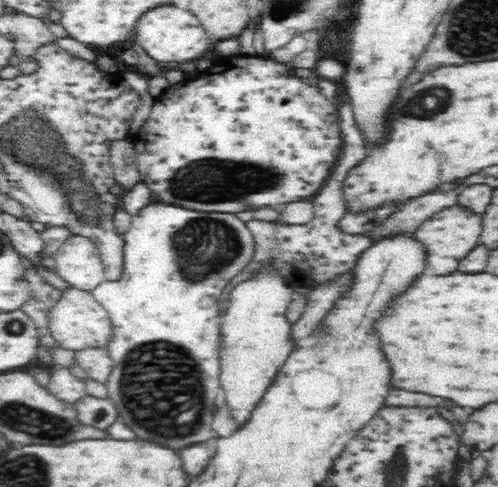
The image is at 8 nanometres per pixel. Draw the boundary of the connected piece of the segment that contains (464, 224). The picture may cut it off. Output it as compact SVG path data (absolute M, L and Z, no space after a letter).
M454 206L432 215L430 220L425 220L412 234L412 239L424 246L426 254L426 268L436 276L446 276L456 272L458 262L476 246L480 244L480 216Z

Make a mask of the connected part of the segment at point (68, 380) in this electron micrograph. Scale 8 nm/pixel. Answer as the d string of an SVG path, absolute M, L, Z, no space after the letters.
M54 367L52 370L47 389L62 402L74 405L89 395L85 381L74 376L69 368Z

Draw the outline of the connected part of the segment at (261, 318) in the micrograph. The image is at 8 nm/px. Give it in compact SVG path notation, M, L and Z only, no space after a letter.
M272 256L258 264L258 270L252 272L248 278L242 275L236 286L230 285L230 290L224 294L226 311L220 315L220 348L221 348L221 373L220 384L224 390L224 396L228 398L226 404L230 408L230 414L234 418L236 428L246 426L246 422L252 418L252 412L260 404L260 398L268 392L272 382L276 380L280 366L288 360L288 356L296 350L296 342L292 340L293 324L287 319L287 310L293 302L294 286L281 273L281 260Z

